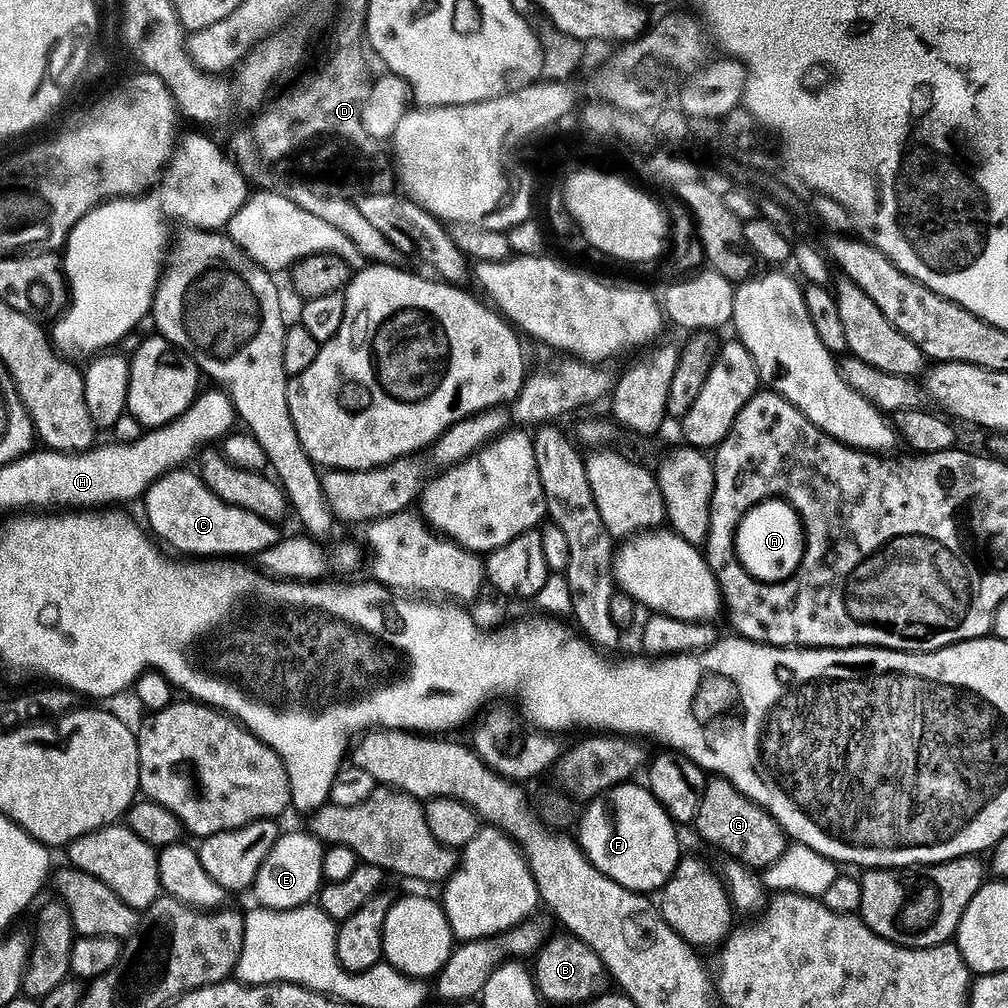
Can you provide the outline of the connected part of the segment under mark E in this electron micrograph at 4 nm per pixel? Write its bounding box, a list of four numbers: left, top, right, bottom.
[254,831,326,912]

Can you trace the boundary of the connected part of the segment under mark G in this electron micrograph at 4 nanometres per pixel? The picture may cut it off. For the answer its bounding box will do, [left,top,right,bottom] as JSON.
[694,779,790,870]

